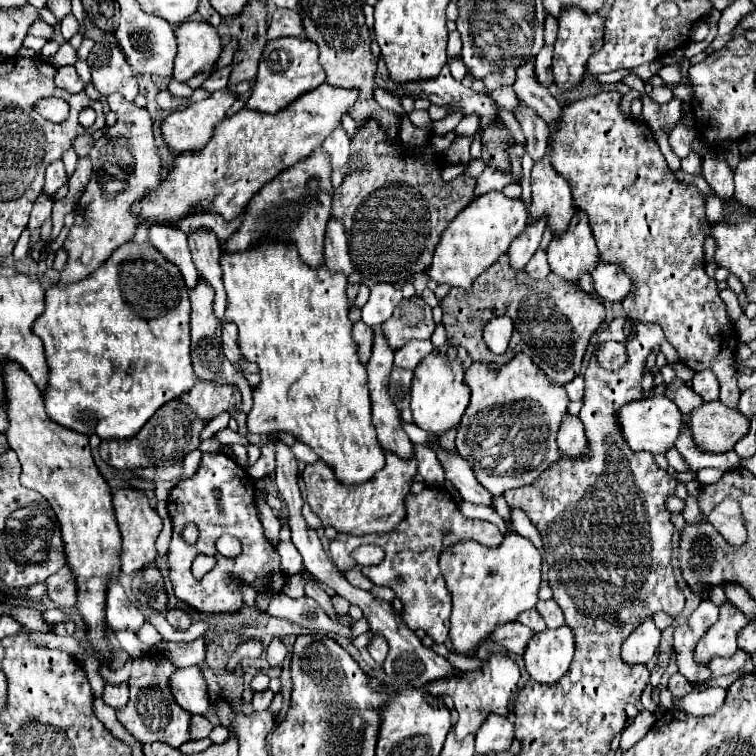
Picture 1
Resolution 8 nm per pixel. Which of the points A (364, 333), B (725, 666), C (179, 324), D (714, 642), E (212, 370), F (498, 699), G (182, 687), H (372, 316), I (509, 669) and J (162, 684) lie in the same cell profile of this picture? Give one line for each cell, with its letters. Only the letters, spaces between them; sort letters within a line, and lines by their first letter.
A
B
C
D
E
F I
G
H
J

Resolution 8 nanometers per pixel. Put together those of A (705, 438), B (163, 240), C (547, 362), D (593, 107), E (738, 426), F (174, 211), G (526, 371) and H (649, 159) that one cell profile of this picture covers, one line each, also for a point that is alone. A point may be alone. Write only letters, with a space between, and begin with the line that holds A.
A E
B
C
D H
F
G

